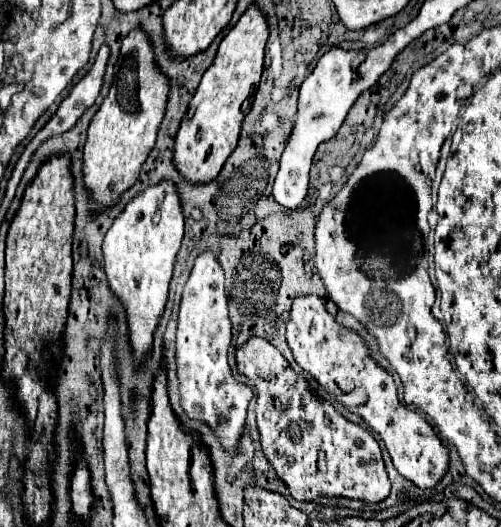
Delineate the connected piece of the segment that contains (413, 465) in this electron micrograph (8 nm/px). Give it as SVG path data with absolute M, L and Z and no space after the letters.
M297 296L293 300L287 322L287 344L295 362L315 380L331 380L343 394L365 390L363 400L349 406L349 410L359 414L371 430L379 434L401 476L411 480L417 488L435 488L443 480L449 470L449 448L441 442L431 424L427 424L417 412L399 404L397 386L391 374L369 356L363 340L353 330L335 322L319 296Z

